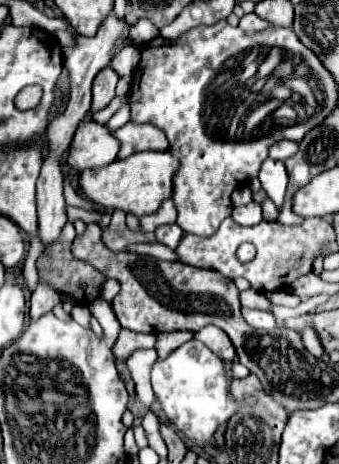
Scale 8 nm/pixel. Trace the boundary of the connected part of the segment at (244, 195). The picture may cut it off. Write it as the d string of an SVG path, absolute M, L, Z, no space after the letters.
M240 185L234 193L232 193L232 205L246 205L252 201L252 191L248 185Z

